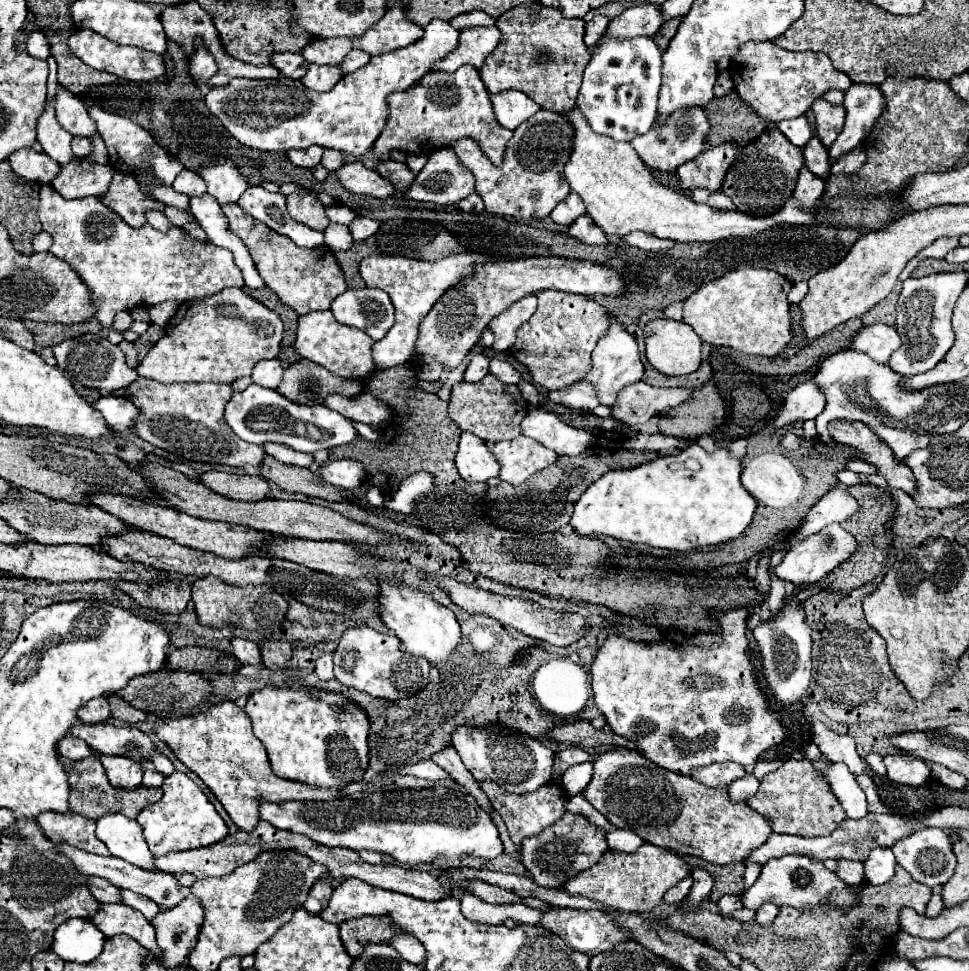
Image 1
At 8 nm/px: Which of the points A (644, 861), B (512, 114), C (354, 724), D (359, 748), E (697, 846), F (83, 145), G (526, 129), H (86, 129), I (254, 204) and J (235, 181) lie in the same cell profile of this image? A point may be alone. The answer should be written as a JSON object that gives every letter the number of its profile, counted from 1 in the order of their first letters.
{"A":1,"B":2,"C":3,"D":3,"E":4,"F":5,"G":6,"H":7,"I":8,"J":9}

